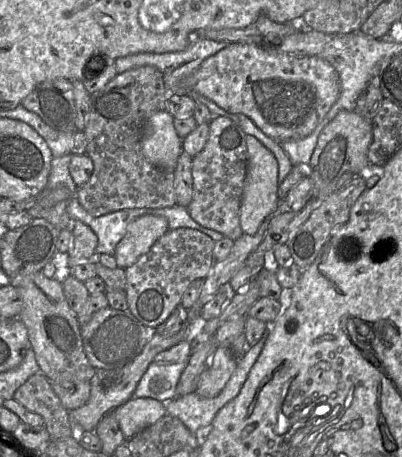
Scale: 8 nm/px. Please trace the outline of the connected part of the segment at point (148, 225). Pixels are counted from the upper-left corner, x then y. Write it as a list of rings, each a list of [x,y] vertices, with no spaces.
[[[146,214],[131,221],[115,249],[117,267],[126,269],[133,265],[168,230],[163,216]]]

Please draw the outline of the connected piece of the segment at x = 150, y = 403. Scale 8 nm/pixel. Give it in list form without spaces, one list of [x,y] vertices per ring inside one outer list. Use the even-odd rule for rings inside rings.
[[[131,397],[114,410],[114,416],[125,439],[131,439],[166,414],[164,403],[152,398]]]

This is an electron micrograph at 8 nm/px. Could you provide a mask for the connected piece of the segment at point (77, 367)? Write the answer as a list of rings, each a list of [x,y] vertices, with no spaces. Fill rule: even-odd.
[[[37,271],[16,275],[10,278],[10,284],[22,291],[23,306],[19,319],[27,328],[37,364],[48,380],[90,381],[96,369],[84,352],[77,315],[65,298],[62,282]]]

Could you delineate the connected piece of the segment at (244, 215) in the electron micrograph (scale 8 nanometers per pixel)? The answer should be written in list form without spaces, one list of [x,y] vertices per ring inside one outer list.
[[[246,135],[247,171],[241,197],[239,222],[243,233],[253,235],[262,222],[278,213],[278,162],[273,153],[254,136]]]

